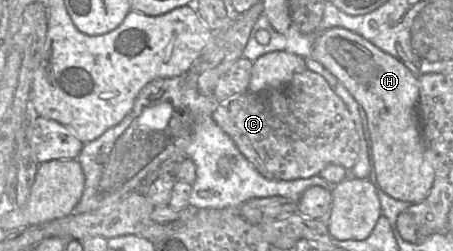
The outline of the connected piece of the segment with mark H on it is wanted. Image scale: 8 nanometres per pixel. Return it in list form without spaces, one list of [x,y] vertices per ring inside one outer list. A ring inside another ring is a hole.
[[[333,27],[316,33],[311,58],[319,62],[349,91],[367,115],[372,143],[375,173],[378,185],[390,197],[411,204],[421,202],[429,193],[434,181],[434,168],[422,142],[417,103],[419,99],[418,77],[403,63],[382,51],[361,35],[341,27]]]

